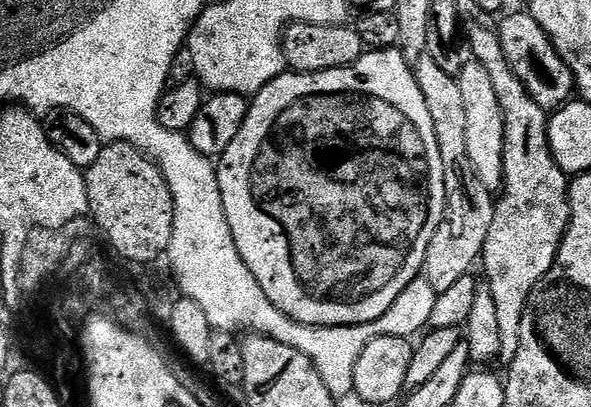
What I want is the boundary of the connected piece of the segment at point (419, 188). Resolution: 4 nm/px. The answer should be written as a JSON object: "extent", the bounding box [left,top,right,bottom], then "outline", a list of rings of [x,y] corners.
{"extent":[216,47,446,328],"outline":[[[399,47],[365,51],[358,62],[345,68],[325,72],[288,70],[284,75],[262,86],[259,94],[251,97],[246,122],[242,122],[238,138],[234,138],[234,142],[230,142],[230,146],[226,146],[226,150],[218,158],[216,177],[220,183],[226,218],[230,222],[238,254],[242,262],[246,262],[250,274],[254,274],[258,286],[262,286],[266,298],[270,298],[270,302],[278,306],[278,310],[282,310],[282,314],[286,314],[291,320],[319,328],[369,324],[382,318],[382,314],[386,314],[386,310],[390,310],[396,299],[408,289],[410,282],[421,275],[430,238],[434,238],[446,206],[442,154],[438,154],[434,122],[430,122],[426,98],[422,98],[416,76]]]}

